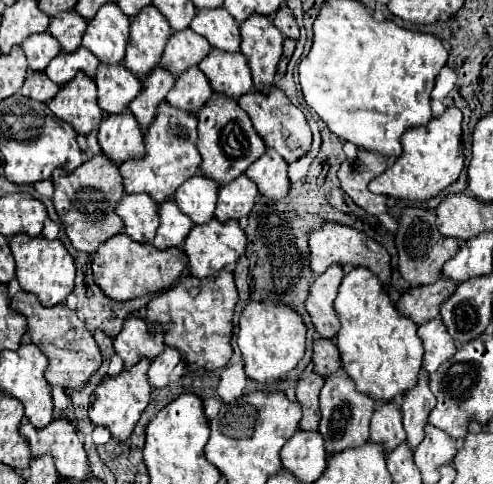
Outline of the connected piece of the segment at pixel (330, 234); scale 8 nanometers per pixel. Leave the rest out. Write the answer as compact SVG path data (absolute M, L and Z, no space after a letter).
M324 222L316 232L310 234L310 268L312 268L312 272L322 274L330 264L366 266L374 274L380 276L384 286L390 284L390 256L388 256L386 248L376 244L364 232L344 226L344 224L338 224L338 222Z

